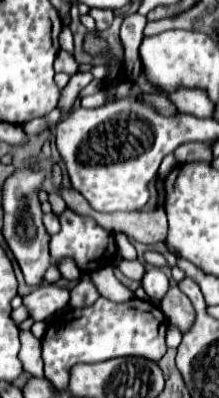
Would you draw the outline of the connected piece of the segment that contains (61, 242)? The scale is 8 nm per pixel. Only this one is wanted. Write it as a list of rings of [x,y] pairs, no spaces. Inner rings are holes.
[[[66,210],[60,216],[60,224],[62,224],[62,230],[58,234],[54,234],[52,240],[50,240],[50,254],[52,254],[54,260],[70,256],[70,258],[76,260],[76,264],[80,266],[82,272],[94,272],[94,270],[98,270],[102,266],[114,264],[116,242],[114,242],[112,232],[98,226],[90,216],[78,216],[72,210]]]

